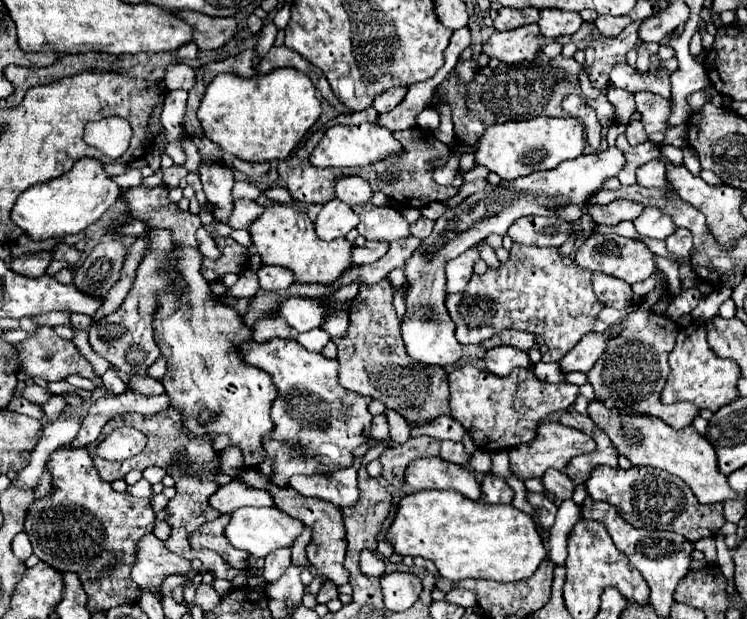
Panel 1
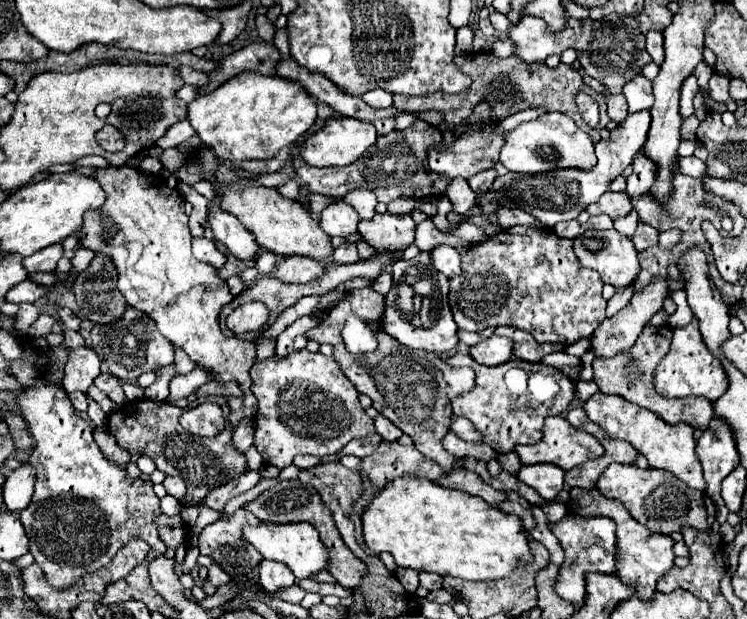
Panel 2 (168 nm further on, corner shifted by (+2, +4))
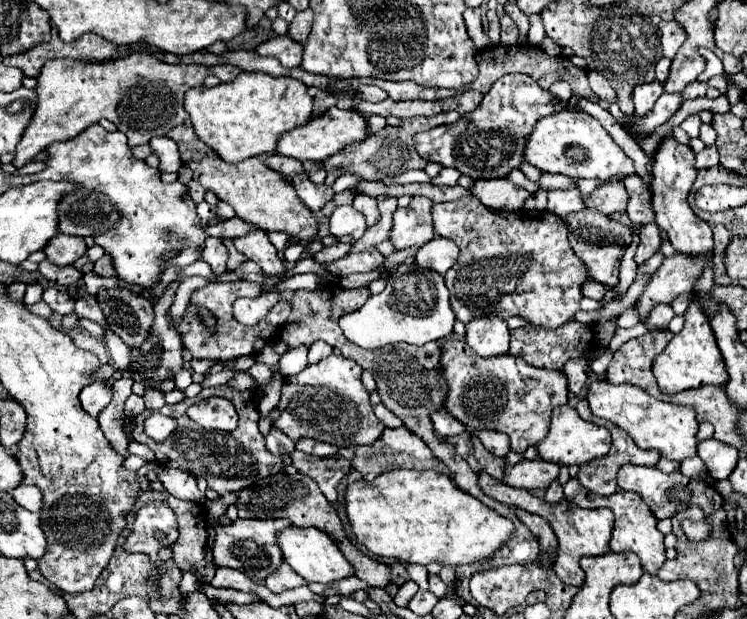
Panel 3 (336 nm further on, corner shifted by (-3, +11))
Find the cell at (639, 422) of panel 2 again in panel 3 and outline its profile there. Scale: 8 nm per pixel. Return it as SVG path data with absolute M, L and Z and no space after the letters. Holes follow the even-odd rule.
M596 379L588 387L588 403L596 417L608 419L620 429L624 429L640 449L658 449L662 457L672 461L684 461L696 455L696 411L658 401L650 397L644 389L636 385L612 385L606 379Z

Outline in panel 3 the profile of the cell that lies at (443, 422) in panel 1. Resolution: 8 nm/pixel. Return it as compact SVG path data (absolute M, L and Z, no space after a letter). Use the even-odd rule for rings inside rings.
M478 431L478 439L484 443L484 447L494 453L496 457L506 457L510 453L510 441L500 431Z

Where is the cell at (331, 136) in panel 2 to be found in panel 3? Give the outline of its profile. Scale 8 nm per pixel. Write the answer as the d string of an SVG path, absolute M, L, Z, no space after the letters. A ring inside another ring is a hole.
M330 107L324 115L310 119L306 125L300 125L296 129L290 129L288 133L280 135L280 141L276 143L276 153L284 157L294 157L298 161L324 161L326 157L332 157L344 145L350 145L354 141L366 139L366 119L362 113L348 109L342 111L338 107Z

